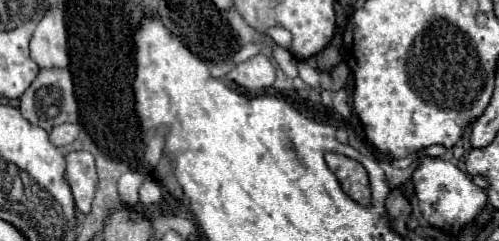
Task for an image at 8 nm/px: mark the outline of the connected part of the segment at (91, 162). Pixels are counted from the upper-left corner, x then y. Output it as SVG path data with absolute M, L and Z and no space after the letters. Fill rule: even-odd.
M75 151L65 157L67 171L65 177L71 185L77 211L87 215L91 211L91 203L97 189L97 173L95 173L95 159L87 151Z

